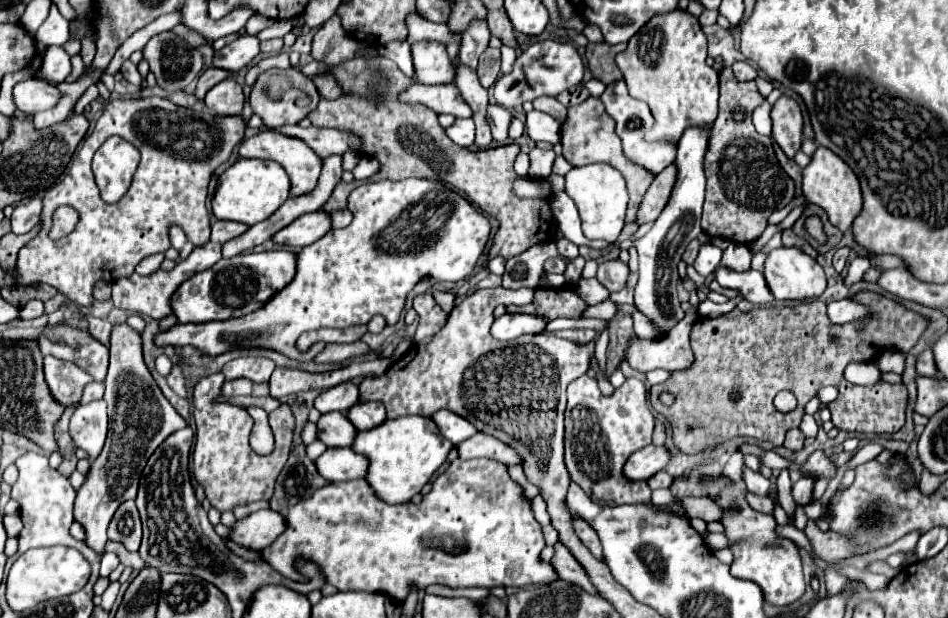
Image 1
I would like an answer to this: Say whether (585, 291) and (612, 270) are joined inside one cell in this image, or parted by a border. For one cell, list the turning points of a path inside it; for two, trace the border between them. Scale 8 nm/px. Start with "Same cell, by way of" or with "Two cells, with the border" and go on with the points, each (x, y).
Two cells, with the border (596, 278), (596, 280), (603, 287), (605, 287), (606, 290), (609, 290), (610, 294)

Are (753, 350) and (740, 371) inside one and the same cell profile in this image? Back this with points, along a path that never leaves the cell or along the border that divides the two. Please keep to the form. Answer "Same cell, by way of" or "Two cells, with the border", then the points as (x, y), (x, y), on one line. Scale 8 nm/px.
Same cell, by way of (749, 363)

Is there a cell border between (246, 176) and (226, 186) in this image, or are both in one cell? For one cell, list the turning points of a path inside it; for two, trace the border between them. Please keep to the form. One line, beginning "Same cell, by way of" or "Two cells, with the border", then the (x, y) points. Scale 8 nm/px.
Same cell, by way of (247, 181)

